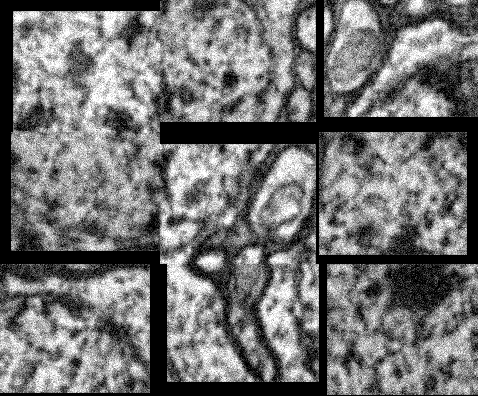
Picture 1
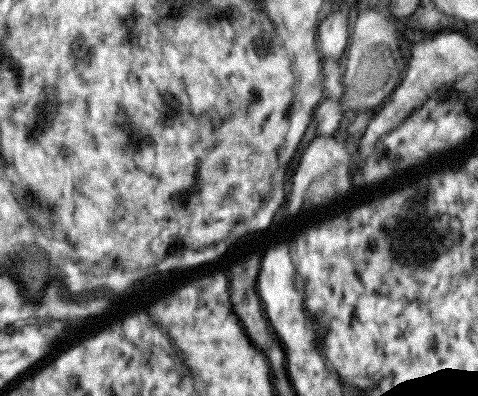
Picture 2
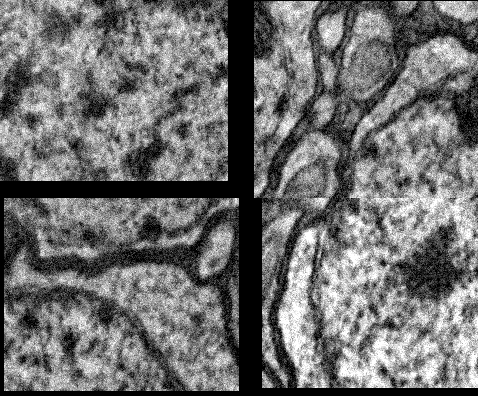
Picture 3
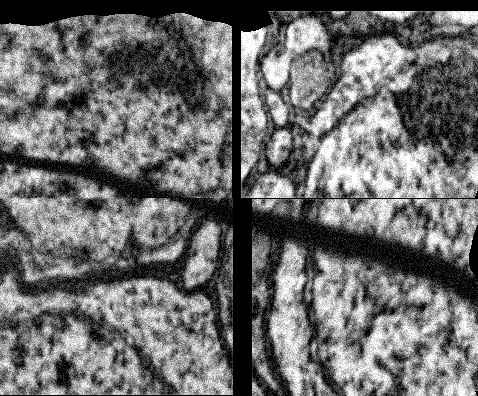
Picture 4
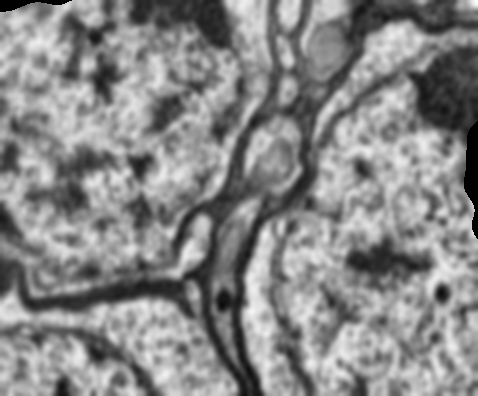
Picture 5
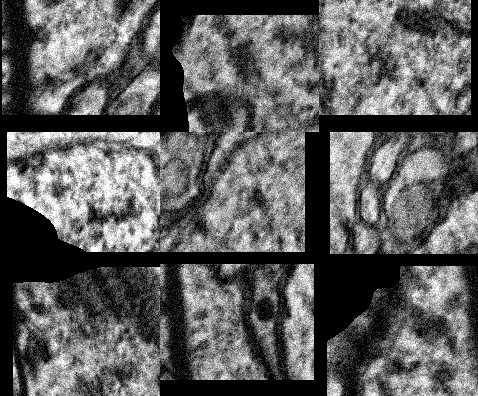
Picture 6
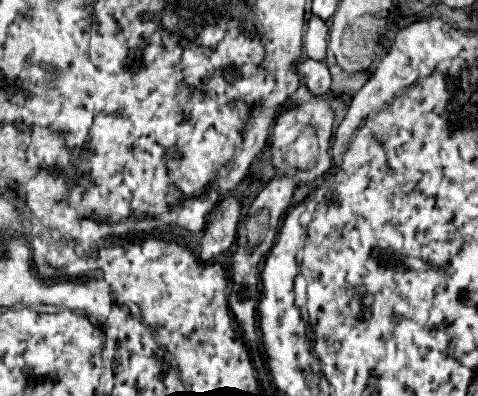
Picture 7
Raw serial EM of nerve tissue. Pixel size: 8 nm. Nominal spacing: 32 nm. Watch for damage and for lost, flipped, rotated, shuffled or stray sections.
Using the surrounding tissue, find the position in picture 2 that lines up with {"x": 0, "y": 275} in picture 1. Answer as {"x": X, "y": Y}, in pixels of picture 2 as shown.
{"x": 44, "y": 302}

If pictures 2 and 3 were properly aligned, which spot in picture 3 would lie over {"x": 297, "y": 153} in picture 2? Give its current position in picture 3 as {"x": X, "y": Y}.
{"x": 286, "y": 146}

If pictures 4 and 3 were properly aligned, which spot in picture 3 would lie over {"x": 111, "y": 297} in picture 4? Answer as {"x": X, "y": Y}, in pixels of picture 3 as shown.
{"x": 124, "y": 278}

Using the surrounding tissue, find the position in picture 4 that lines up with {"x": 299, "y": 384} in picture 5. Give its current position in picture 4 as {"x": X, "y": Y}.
{"x": 332, "y": 392}

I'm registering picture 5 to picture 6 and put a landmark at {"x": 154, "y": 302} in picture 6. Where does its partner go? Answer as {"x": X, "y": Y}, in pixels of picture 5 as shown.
{"x": 221, "y": 8}

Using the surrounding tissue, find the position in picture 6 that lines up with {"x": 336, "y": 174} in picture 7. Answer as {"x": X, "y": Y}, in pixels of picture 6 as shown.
{"x": 205, "y": 201}

